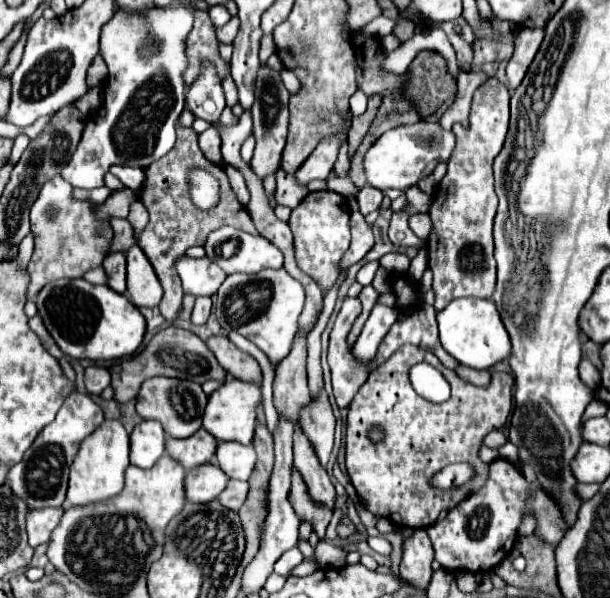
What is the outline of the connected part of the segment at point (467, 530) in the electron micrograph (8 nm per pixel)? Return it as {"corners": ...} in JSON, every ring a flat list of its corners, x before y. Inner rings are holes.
{"corners":[[496,458,490,464,490,478,480,488,480,492,472,494,468,500,462,500,460,506,448,512,444,520,436,521,430,528,426,528,436,560,442,568,456,572,488,572,494,570,514,548,518,540,518,528,522,518,530,514,538,520,538,536,548,544,556,546,566,532,556,532,552,522,560,522,562,526,564,516,556,500,552,500,538,482,528,482,524,474,508,460]]}

